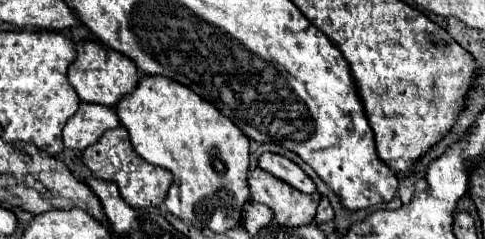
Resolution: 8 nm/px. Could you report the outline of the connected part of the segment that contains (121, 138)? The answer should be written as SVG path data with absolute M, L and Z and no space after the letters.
M120 125L116 129L106 131L98 143L90 145L82 153L82 163L92 171L94 177L112 181L118 185L122 199L134 207L134 209L144 209L144 207L156 207L164 201L168 187L172 185L172 173L164 167L156 167L148 161L144 161L132 147L128 139L128 131Z

